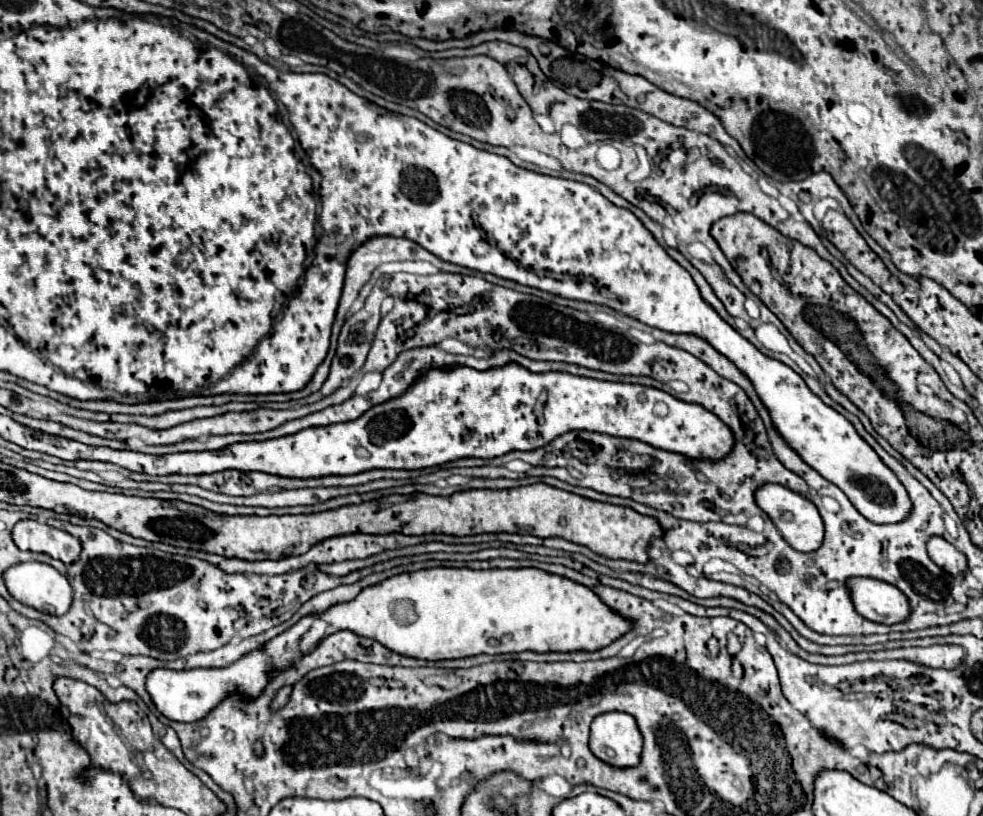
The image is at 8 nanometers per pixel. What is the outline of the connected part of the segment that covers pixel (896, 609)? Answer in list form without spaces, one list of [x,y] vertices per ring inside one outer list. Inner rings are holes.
[[[853,577],[847,579],[845,587],[849,587],[855,611],[869,621],[893,625],[907,619],[911,613],[905,595],[891,583],[869,577]]]

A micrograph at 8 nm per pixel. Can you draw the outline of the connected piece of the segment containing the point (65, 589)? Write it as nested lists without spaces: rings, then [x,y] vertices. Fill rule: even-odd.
[[[29,561],[29,563],[17,563],[9,569],[5,569],[3,573],[3,581],[7,585],[7,591],[21,601],[27,607],[33,607],[37,611],[43,613],[51,613],[51,615],[63,615],[69,611],[71,607],[71,599],[73,599],[73,589],[69,585],[69,581],[51,565],[47,563],[37,563],[37,561]]]

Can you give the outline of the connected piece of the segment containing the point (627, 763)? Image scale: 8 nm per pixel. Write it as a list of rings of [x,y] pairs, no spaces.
[[[601,713],[591,723],[589,749],[601,761],[615,767],[635,767],[641,759],[643,737],[629,713]]]

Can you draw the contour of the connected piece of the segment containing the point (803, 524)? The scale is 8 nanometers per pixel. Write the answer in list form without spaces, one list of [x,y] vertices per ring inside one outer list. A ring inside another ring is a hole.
[[[765,483],[755,491],[755,501],[757,505],[769,515],[769,519],[773,521],[773,525],[781,531],[783,539],[797,551],[815,551],[821,547],[823,543],[823,521],[819,511],[815,509],[815,505],[805,499],[803,495],[781,487],[777,483]]]

